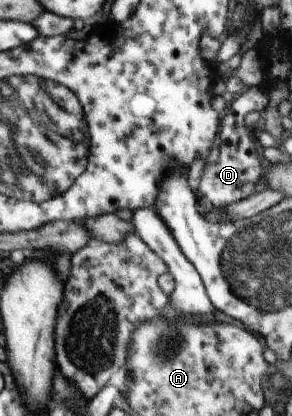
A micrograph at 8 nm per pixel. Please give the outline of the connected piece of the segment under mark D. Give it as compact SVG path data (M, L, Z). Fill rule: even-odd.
M259 85L240 88L233 100L226 105L222 112L222 126L220 126L219 142L214 159L205 161L200 175L200 181L195 195L195 208L198 213L209 212L210 209L220 208L252 195L256 181L260 179L262 167L258 161L257 150L253 147L248 137L247 129L244 126L245 117L251 112L262 111L267 105L267 91Z

